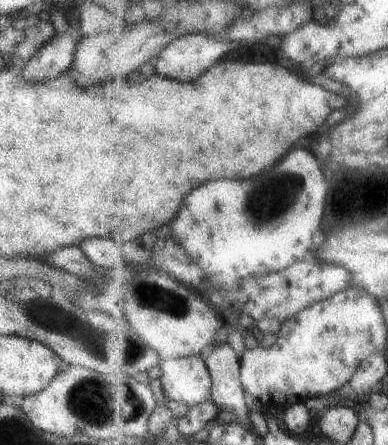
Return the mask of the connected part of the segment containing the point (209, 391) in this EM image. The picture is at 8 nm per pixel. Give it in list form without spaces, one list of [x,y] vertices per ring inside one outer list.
[[[205,356],[182,357],[162,360],[162,377],[156,385],[166,389],[166,397],[186,404],[195,405],[213,401],[213,375]]]

